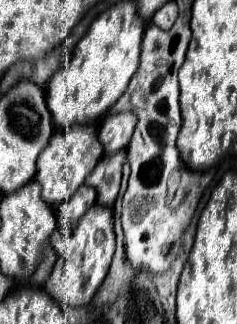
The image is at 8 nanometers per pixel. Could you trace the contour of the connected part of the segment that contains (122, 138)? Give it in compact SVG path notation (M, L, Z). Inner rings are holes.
M109 113L99 125L99 143L105 149L105 155L117 153L119 149L125 149L133 129L137 125L137 117L133 113Z

